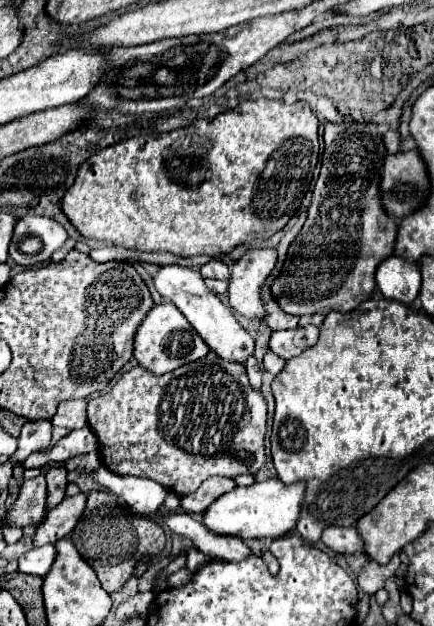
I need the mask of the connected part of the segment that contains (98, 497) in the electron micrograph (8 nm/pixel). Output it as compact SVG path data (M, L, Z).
M91 491L87 495L87 507L71 531L71 541L79 555L95 569L103 589L113 595L123 589L143 559L155 559L163 551L165 533L153 519L141 517L119 505L115 495L107 491Z

